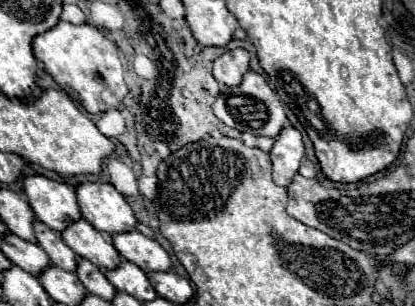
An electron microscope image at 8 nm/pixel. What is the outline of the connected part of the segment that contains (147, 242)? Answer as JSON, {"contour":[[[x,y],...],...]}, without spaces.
{"contour":[[[139,231],[129,233],[113,233],[115,249],[131,263],[141,267],[145,273],[163,271],[171,267],[169,253],[151,237],[145,237]]]}

